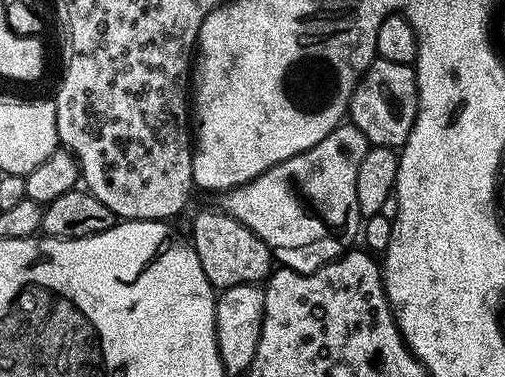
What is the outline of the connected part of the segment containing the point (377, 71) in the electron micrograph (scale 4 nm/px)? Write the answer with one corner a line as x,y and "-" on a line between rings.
377,57
347,101
347,119
357,126
372,146
400,149
405,146
407,137
411,137
418,105
416,70
410,64

